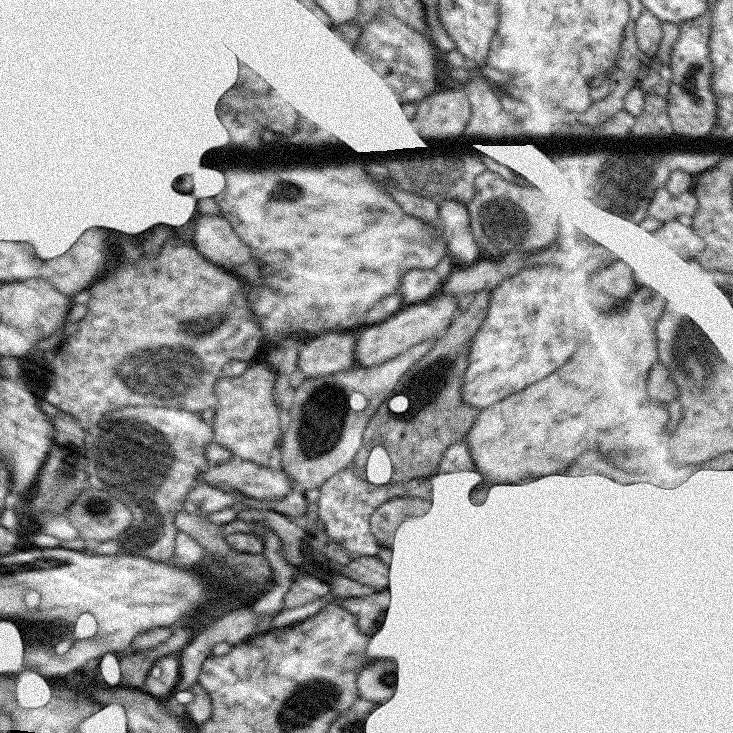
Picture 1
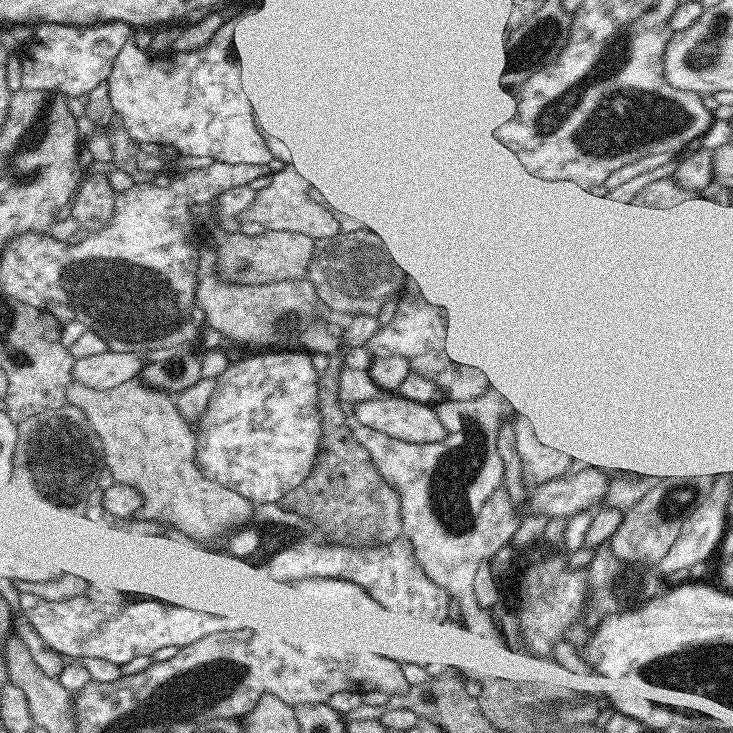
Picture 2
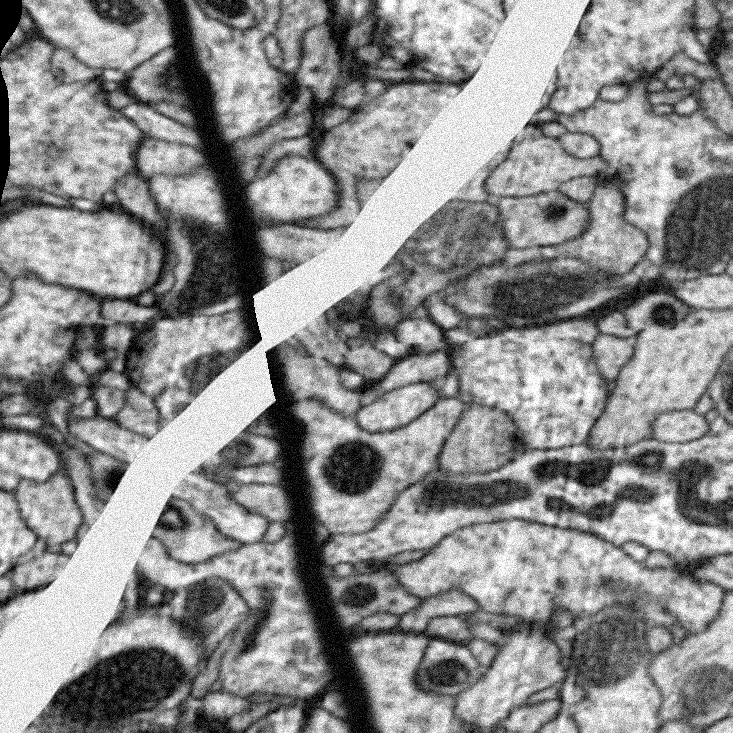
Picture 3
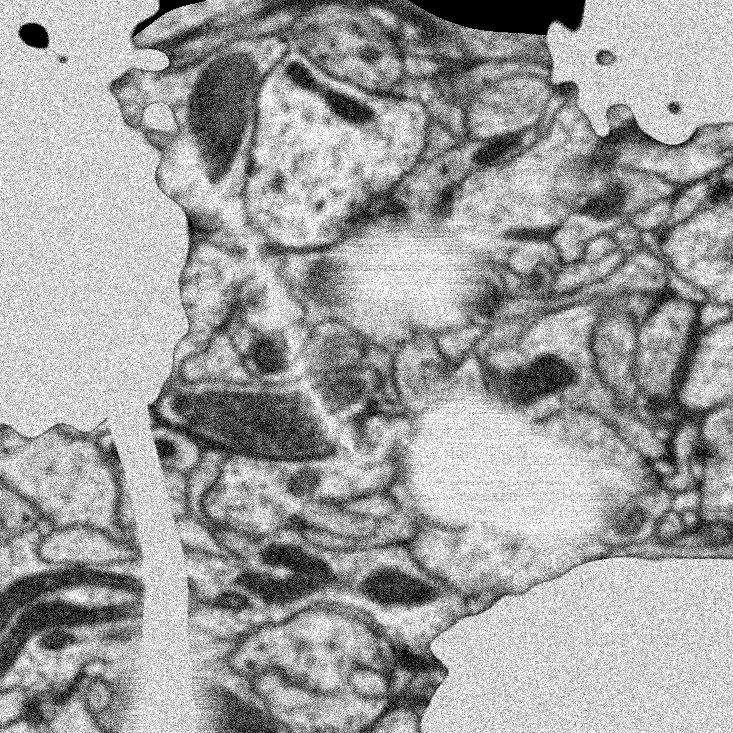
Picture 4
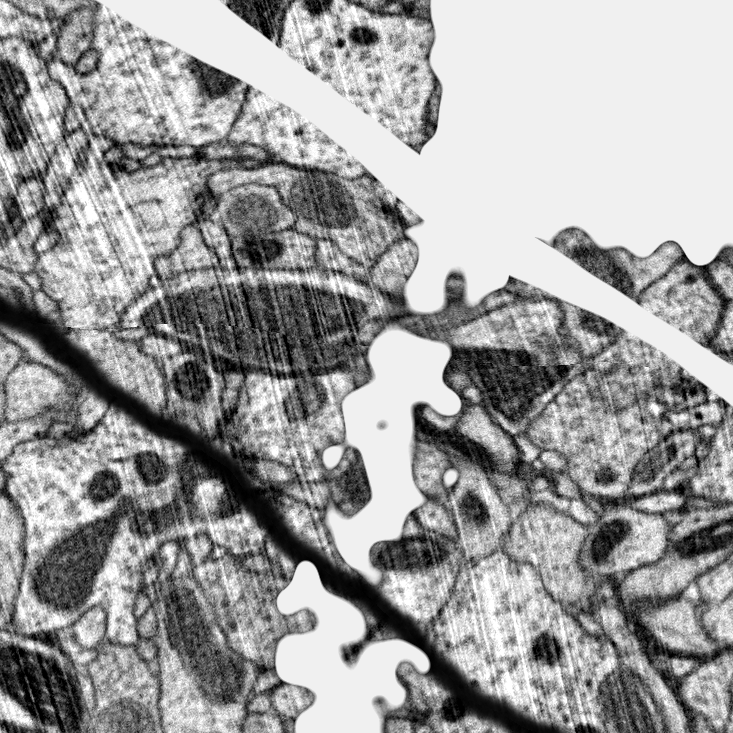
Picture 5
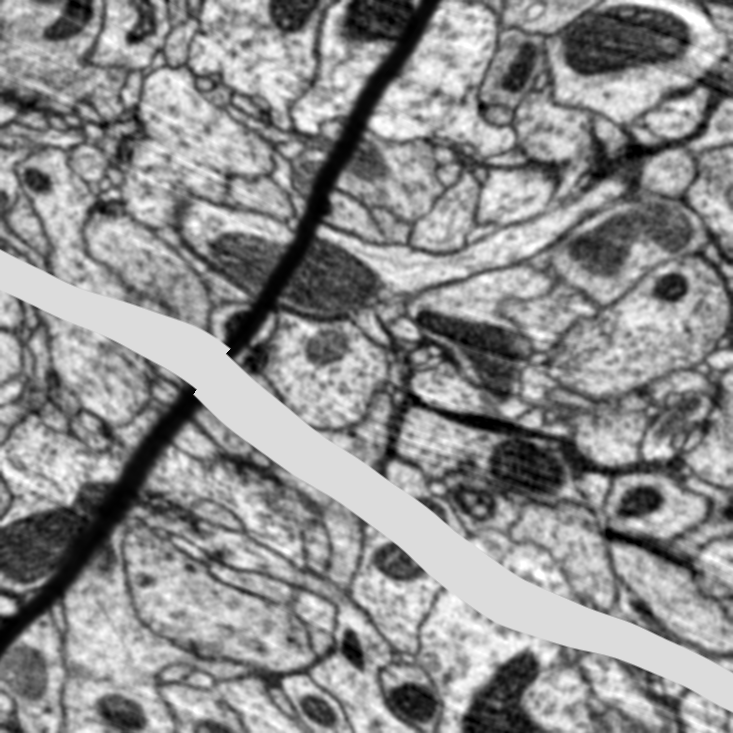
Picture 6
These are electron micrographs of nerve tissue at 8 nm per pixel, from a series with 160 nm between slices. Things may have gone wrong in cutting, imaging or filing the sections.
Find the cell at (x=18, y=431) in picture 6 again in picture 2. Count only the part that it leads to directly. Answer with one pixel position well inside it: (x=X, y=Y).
(x=129, y=613)

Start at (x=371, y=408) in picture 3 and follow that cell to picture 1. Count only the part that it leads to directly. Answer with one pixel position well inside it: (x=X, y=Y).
(x=409, y=326)

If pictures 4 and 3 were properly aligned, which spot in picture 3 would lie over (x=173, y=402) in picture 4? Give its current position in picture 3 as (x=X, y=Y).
(x=648, y=272)

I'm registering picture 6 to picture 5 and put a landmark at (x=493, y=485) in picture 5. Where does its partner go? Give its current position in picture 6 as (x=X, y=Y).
(x=483, y=455)

